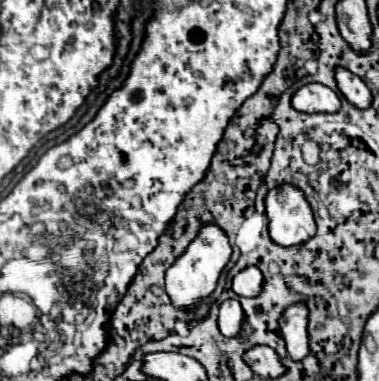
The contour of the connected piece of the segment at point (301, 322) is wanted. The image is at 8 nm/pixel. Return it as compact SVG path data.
M294 304L282 312L278 326L280 336L286 342L286 352L294 362L300 362L308 354L308 312L304 304Z

